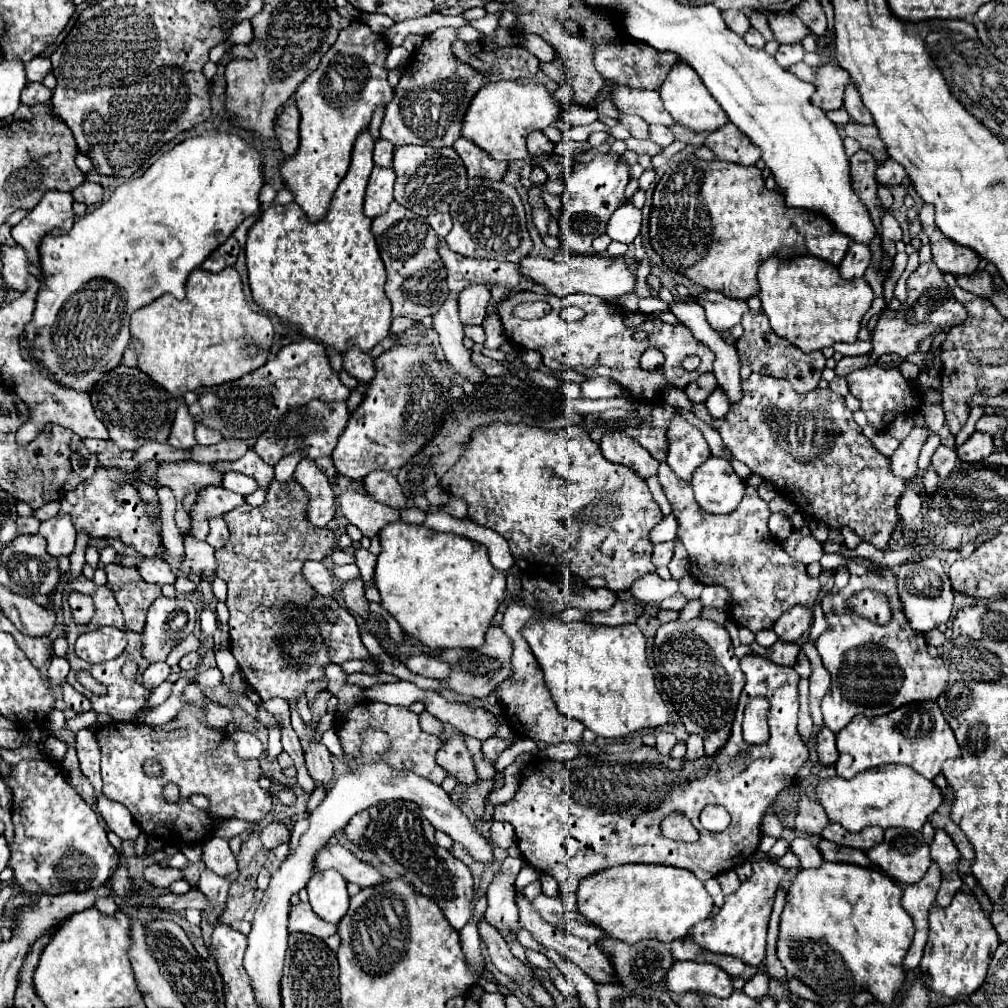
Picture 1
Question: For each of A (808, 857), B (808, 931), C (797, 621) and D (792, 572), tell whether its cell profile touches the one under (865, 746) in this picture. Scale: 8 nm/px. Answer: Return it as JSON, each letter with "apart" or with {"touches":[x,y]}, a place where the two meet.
{"A":"apart","B":"apart","C":"apart","D":"apart"}

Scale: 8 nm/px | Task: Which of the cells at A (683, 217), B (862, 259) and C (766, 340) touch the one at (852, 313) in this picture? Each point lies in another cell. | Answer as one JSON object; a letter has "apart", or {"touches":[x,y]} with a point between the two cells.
{"A":{"touches":[789,259]},"B":{"touches":[847,278]},"C":{"touches":[785,338]}}

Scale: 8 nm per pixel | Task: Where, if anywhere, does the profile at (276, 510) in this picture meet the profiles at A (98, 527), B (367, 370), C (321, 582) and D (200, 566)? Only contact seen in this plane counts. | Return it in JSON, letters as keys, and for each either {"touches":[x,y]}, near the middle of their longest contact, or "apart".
{"A":"apart","B":"apart","C":{"touches":[305,578]},"D":{"touches":[216,562]}}

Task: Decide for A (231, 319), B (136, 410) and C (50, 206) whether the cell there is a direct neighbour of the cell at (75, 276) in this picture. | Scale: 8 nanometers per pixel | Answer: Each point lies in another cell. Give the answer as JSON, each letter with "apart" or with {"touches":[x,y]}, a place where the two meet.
{"A":{"touches":[157,298]},"B":{"touches":[102,375]},"C":{"touches":[47,234]}}

